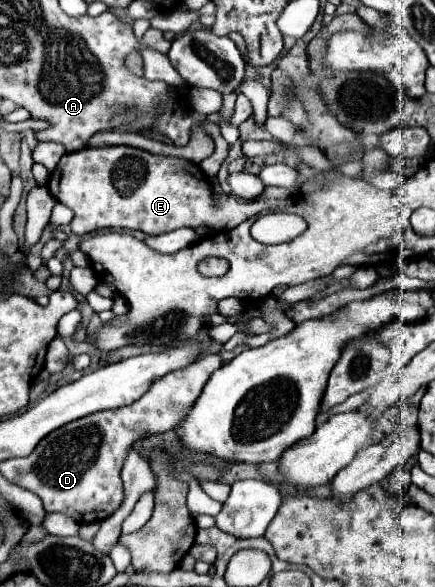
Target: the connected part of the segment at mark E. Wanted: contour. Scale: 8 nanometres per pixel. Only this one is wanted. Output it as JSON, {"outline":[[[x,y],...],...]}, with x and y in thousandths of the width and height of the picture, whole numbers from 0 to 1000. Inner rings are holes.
{"outline":[[[195,250],[149,261],[108,312],[117,332],[154,349],[172,370],[159,380],[172,400],[223,390],[320,390],[338,400],[370,400],[416,387],[485,387],[526,394],[563,373],[614,359],[660,353],[669,339],[549,342],[522,329],[494,329],[467,291],[430,274],[379,264],[347,264],[310,250]]]}

